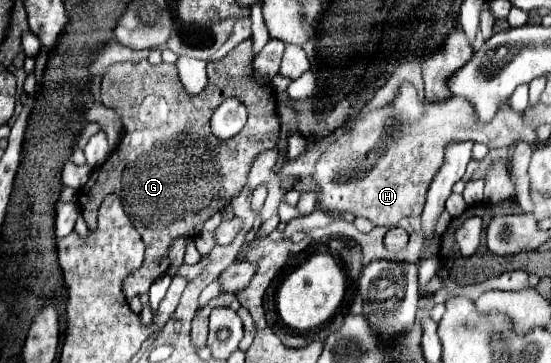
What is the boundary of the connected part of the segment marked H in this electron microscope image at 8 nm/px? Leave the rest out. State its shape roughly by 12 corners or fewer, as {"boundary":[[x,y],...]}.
{"boundary":[[402,85],[316,165],[318,203],[374,225],[416,217],[446,143],[509,162],[534,127],[510,99],[478,123],[466,99]]}

